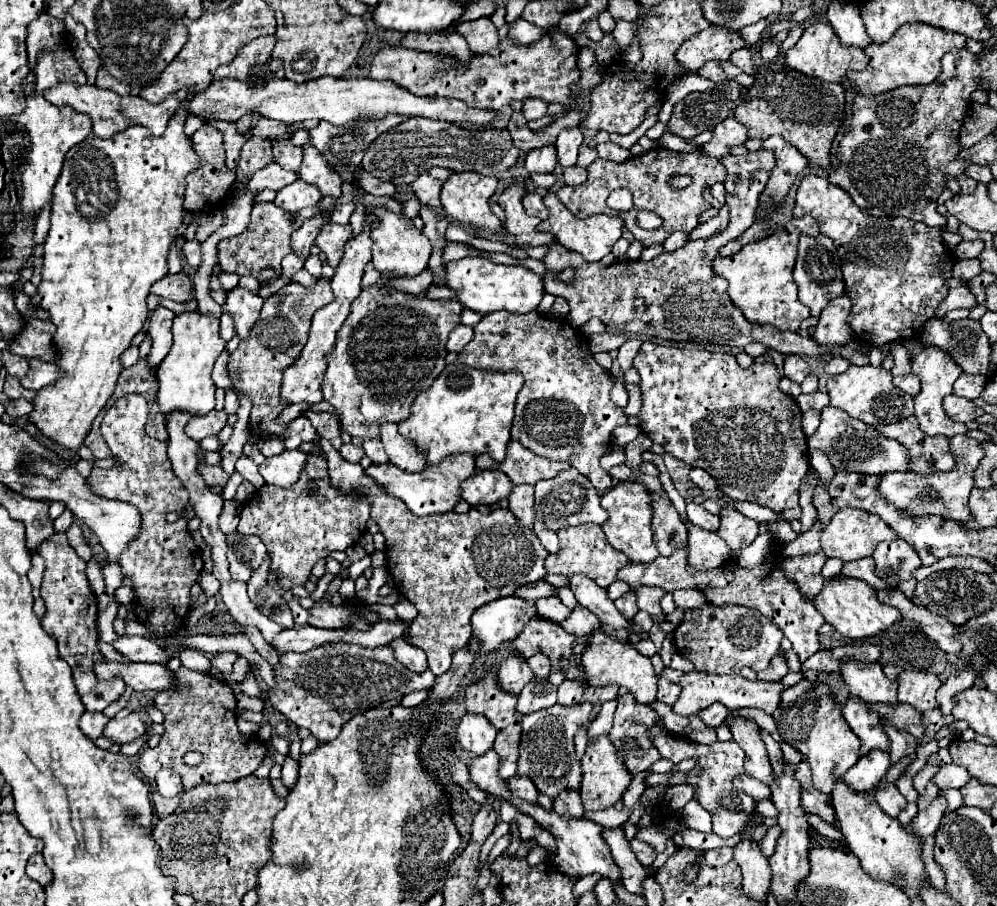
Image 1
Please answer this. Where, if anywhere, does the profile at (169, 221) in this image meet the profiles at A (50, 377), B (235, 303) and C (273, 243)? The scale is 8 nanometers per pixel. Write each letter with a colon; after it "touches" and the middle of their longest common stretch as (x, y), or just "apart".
A: touches (57, 379)
B: apart
C: apart

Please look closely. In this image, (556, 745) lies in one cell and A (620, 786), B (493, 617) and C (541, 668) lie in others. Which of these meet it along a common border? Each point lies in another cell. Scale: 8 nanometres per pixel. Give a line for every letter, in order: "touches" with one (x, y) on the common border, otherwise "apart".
A: touches (582, 774)
B: apart
C: apart

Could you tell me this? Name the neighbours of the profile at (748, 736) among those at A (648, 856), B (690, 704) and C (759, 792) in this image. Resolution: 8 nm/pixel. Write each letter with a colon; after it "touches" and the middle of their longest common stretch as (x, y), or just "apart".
A: apart
B: touches (746, 718)
C: touches (758, 780)

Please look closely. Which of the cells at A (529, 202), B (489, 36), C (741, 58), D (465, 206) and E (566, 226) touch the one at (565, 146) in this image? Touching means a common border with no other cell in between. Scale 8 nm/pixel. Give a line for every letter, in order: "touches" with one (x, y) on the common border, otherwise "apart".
A: apart
B: apart
C: apart
D: apart
E: apart

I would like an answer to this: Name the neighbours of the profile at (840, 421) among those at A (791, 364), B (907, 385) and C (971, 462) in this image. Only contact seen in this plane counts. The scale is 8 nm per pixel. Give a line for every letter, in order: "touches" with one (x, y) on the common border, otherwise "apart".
A: apart
B: apart
C: touches (896, 471)

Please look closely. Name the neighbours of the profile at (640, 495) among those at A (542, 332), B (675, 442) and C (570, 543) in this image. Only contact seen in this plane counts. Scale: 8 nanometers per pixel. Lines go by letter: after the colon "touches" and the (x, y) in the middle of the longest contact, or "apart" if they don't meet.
A: touches (609, 489)
B: apart
C: touches (612, 545)

